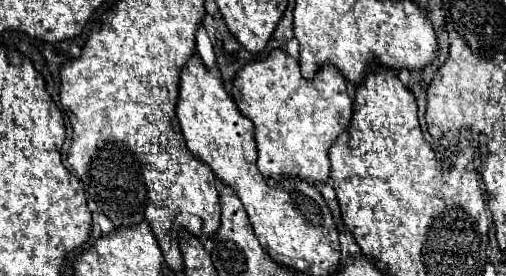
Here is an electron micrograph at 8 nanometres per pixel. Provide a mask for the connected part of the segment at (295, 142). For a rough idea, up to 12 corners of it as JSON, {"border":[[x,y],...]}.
{"border":[[283,50],[237,72],[257,168],[329,180],[353,100],[335,68],[305,82]]}

